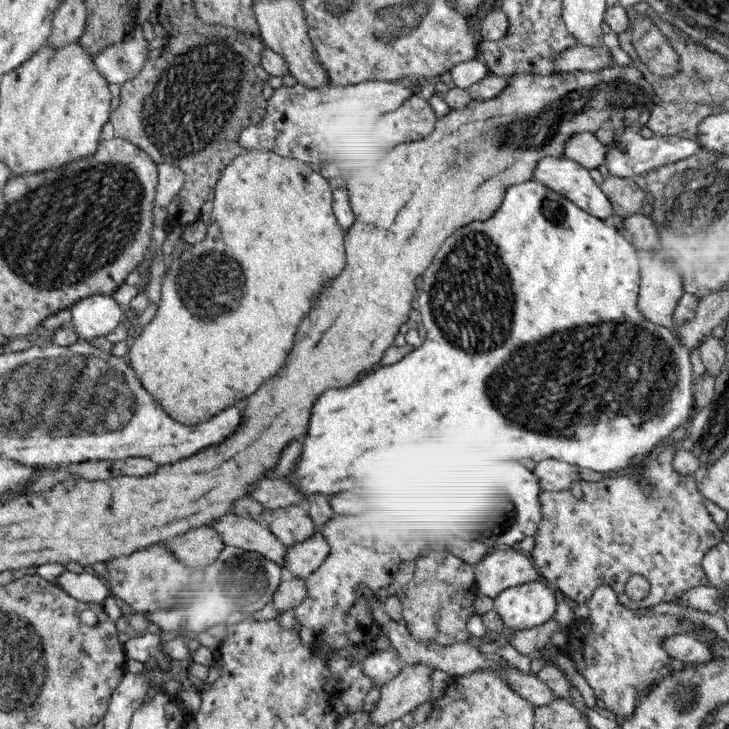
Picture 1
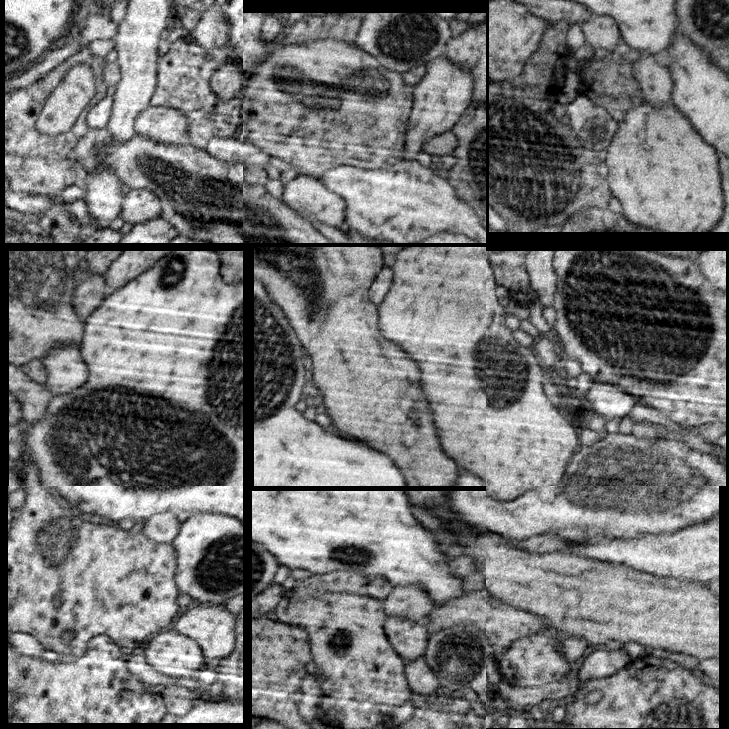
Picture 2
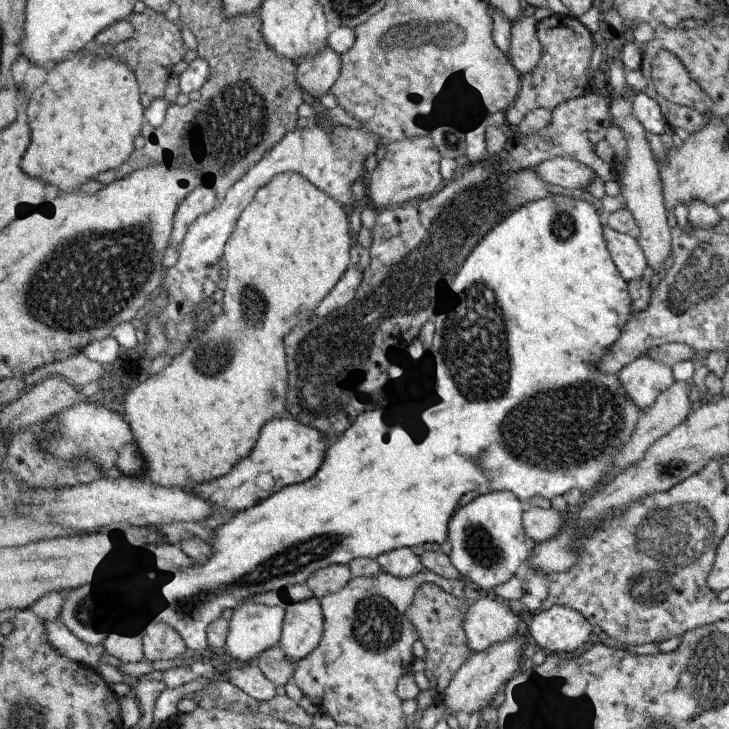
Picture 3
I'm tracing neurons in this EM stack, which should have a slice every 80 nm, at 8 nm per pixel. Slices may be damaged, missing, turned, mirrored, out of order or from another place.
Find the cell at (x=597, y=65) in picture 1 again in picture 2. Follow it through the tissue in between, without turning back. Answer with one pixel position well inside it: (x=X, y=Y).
(x=161, y=125)

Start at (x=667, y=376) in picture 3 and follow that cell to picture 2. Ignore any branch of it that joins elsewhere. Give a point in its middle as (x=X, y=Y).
(x=65, y=371)

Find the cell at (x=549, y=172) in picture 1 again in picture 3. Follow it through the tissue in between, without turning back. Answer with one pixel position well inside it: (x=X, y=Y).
(x=627, y=256)

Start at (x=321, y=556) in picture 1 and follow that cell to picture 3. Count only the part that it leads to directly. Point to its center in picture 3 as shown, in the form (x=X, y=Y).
(x=305, y=624)

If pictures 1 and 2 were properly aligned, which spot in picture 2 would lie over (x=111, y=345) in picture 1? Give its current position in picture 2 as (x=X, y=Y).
(x=587, y=434)

